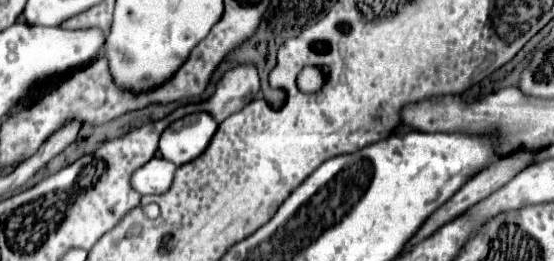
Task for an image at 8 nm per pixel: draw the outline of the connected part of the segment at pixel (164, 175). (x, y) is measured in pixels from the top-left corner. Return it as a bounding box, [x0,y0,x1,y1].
[132,157,176,195]

